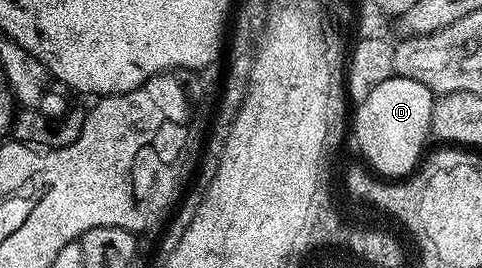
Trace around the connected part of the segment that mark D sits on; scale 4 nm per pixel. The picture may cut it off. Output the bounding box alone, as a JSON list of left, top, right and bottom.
[353,74,436,177]

